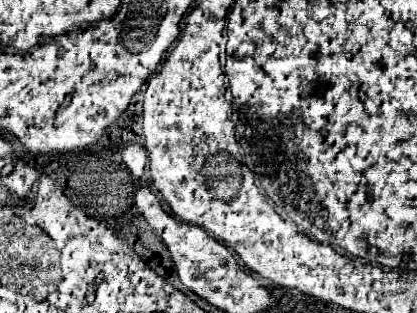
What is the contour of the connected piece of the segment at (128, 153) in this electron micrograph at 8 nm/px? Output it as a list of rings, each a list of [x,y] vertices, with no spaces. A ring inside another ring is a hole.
[[[137,142],[125,144],[125,148],[123,148],[123,162],[127,164],[127,168],[131,170],[133,176],[139,178],[143,174],[145,160],[147,160],[147,156],[145,156],[145,150],[143,150],[141,144],[137,144]]]

